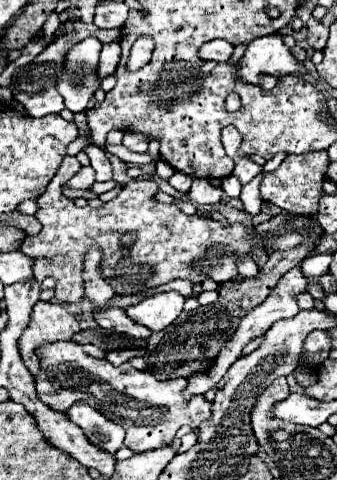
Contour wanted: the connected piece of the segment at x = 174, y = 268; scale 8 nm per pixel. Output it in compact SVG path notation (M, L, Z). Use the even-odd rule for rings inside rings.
M75 156L64 157L52 183L48 183L48 191L44 191L44 195L36 201L38 203L36 219L42 223L42 231L36 237L26 237L22 243L22 253L34 261L32 263L34 277L56 279L56 299L60 303L78 303L82 299L84 253L94 243L102 247L104 253L102 273L106 275L112 289L118 295L134 295L136 291L152 289L170 283L174 279L188 279L192 283L204 281L206 277L214 279L216 283L230 281L238 275L234 265L234 257L238 253L246 255L252 249L252 253L260 255L260 265L264 265L262 257L268 257L272 251L284 251L296 247L304 237L304 229L310 227L310 217L280 213L254 229L252 243L250 235L246 245L242 239L238 239L238 233L234 239L232 235L234 225L230 225L230 229L224 227L224 233L220 225L220 241L214 241L218 239L218 231L214 237L214 221L210 233L208 219L200 215L186 217L184 213L180 213L180 207L174 203L156 203L156 183L152 179L130 181L128 185L122 187L116 199L104 203L98 209L92 207L78 209L72 199L62 197L60 184L65 184L80 168L81 164Z

